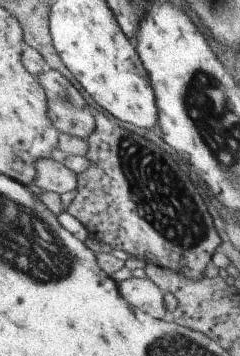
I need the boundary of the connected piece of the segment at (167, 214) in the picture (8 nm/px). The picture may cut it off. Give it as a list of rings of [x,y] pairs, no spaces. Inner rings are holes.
[[[94,112],[95,114],[95,131],[86,139],[89,149],[85,154],[88,159],[90,166],[86,169],[86,172],[77,175],[77,187],[76,187],[76,197],[72,200],[70,207],[67,212],[72,214],[78,222],[81,222],[88,230],[90,238],[96,238],[96,240],[102,240],[106,244],[110,244],[114,249],[122,249],[122,252],[129,253],[129,256],[141,257],[142,260],[147,262],[156,262],[158,265],[166,265],[174,267],[174,271],[178,274],[184,274],[186,277],[192,279],[202,278],[202,272],[208,266],[208,262],[212,260],[213,254],[216,248],[221,245],[221,238],[214,223],[212,222],[212,216],[208,213],[206,204],[202,199],[202,196],[196,192],[194,184],[190,182],[190,178],[180,170],[180,166],[174,162],[174,158],[170,154],[166,154],[162,148],[158,148],[156,144],[148,142],[146,138],[138,136],[138,134],[128,131],[127,129],[120,128],[99,112]]]

